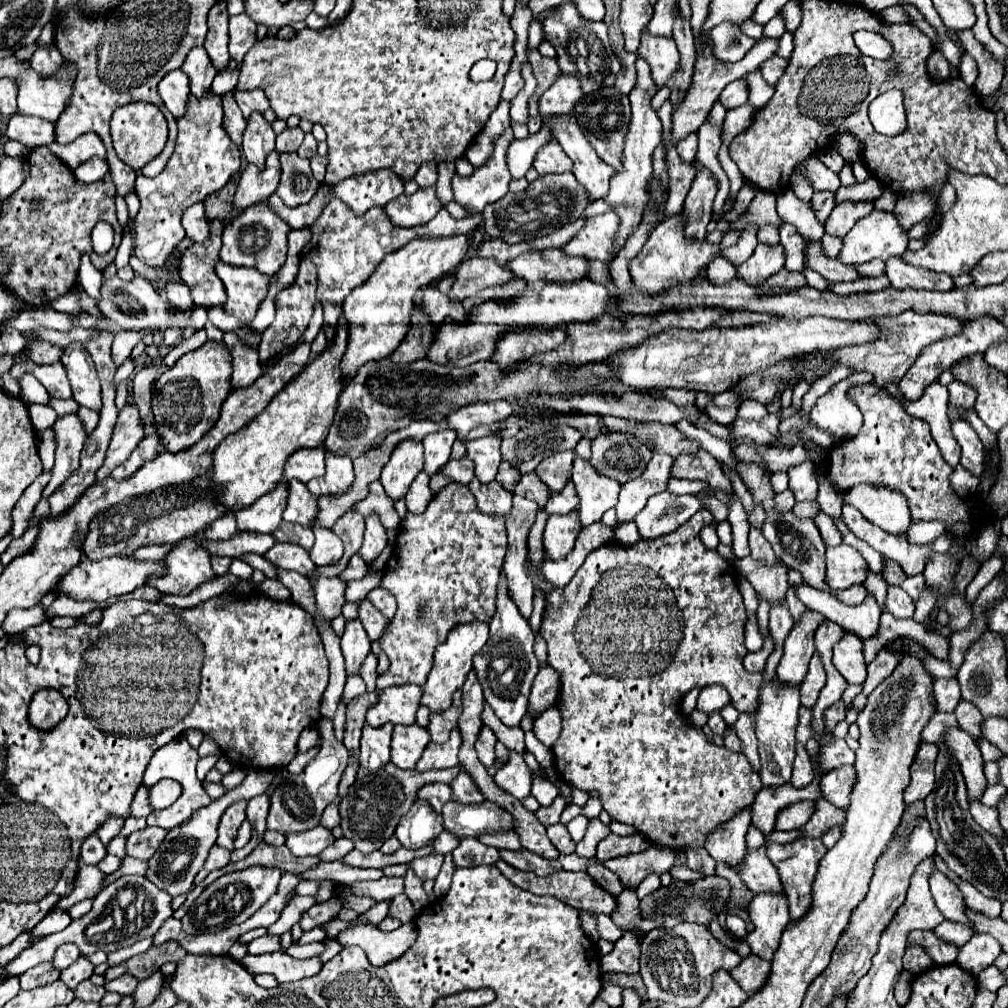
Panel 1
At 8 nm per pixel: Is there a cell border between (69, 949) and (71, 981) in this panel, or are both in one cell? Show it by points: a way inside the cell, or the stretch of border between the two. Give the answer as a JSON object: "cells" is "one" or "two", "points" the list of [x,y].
{"cells":"two","points":[[60,971],[70,966],[70,964],[76,962],[76,960],[78,960],[78,958],[81,955]]}

